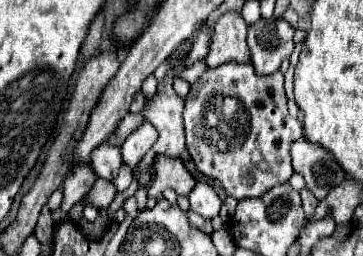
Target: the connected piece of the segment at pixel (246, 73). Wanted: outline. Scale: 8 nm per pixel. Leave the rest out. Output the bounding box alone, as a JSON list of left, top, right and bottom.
[184,63,304,199]

